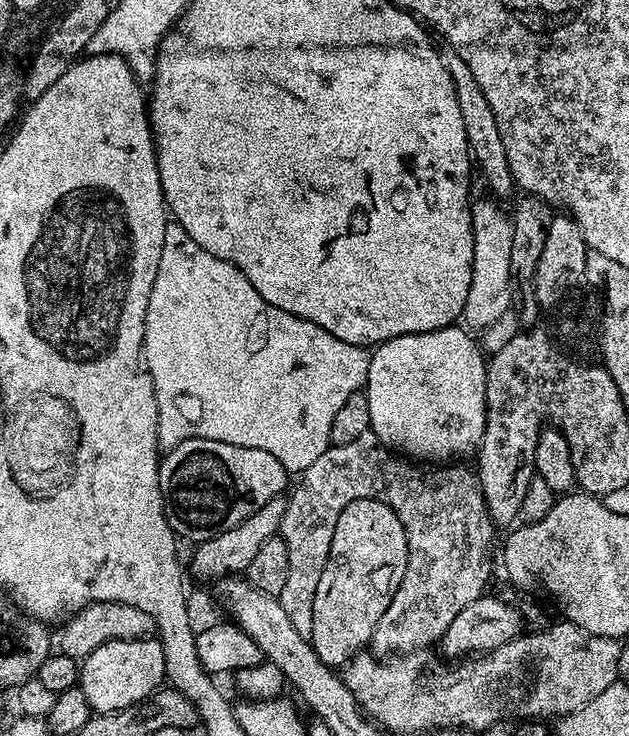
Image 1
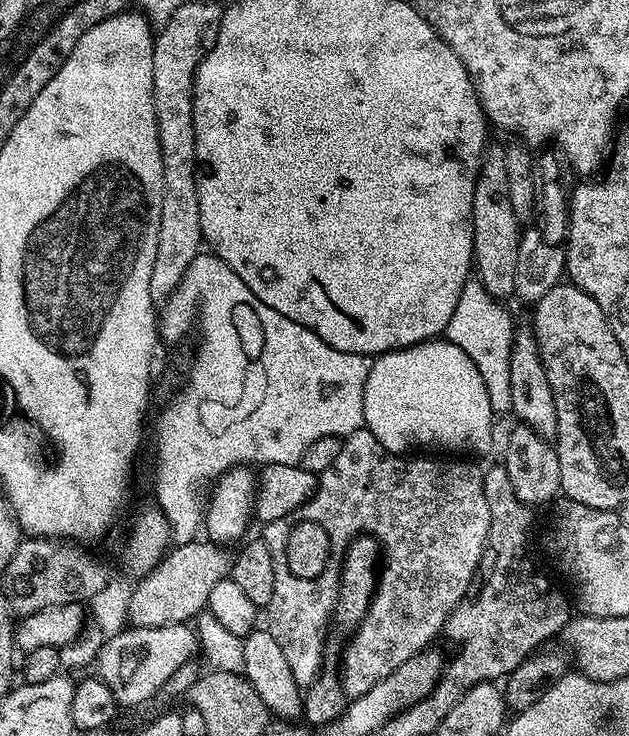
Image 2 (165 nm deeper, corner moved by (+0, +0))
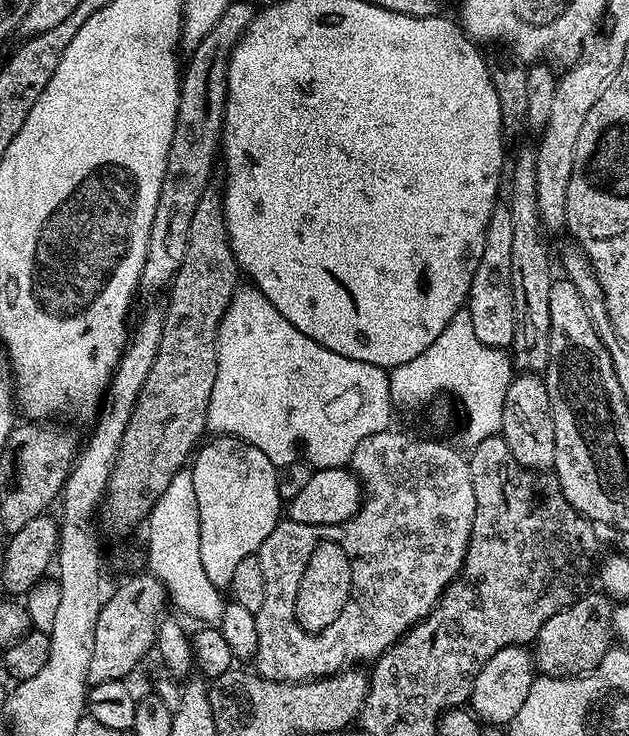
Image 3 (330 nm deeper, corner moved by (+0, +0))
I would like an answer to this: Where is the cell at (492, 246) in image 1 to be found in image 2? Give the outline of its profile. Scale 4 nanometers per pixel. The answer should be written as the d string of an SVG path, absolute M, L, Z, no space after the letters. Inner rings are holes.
M469 278L462 286L458 306L454 306L454 315L443 330L446 339L458 346L458 350L466 350L466 354L470 354L470 362L478 366L478 374L482 374L482 382L486 382L486 394L490 394L490 406L496 414L512 411L510 354L512 340L518 331L517 325L512 325L511 314L504 307L501 301L488 293L480 280Z

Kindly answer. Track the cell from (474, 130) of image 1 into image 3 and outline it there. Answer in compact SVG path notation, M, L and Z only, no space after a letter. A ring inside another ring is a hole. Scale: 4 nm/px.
M497 206L490 214L490 226L486 226L482 258L478 262L478 270L474 270L466 301L466 310L470 314L470 322L474 322L474 334L478 334L478 342L505 350L511 349L514 342L514 290L510 274L512 243L510 210L507 206Z

